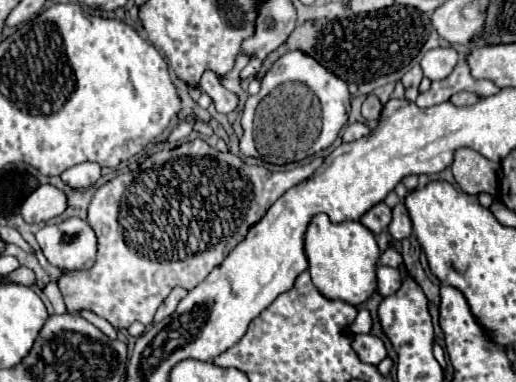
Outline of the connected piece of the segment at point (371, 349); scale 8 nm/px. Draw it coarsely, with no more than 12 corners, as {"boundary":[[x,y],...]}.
{"boundary":[[357,334],[353,348],[363,362],[375,366],[387,356],[383,340]]}

